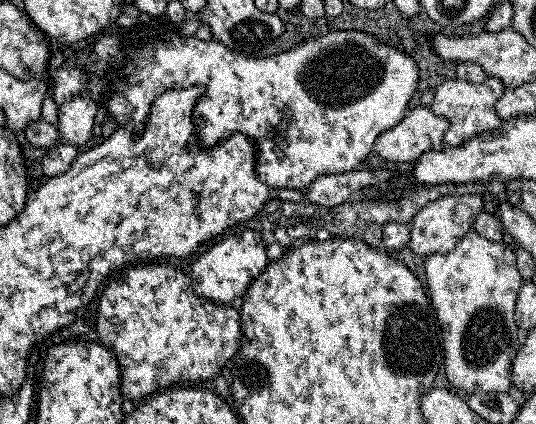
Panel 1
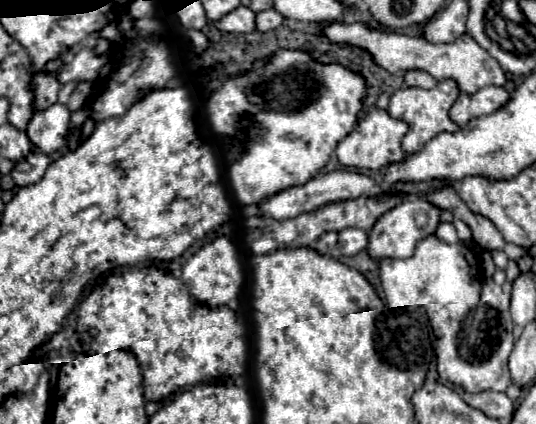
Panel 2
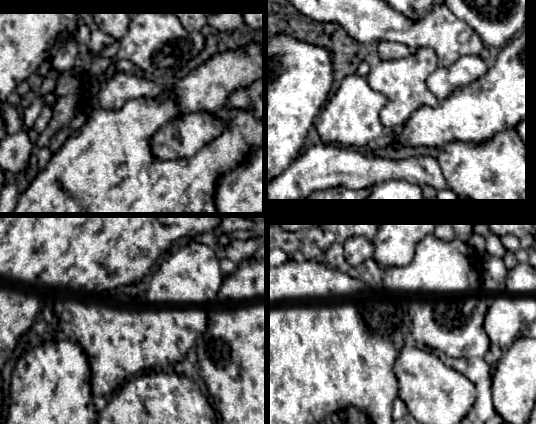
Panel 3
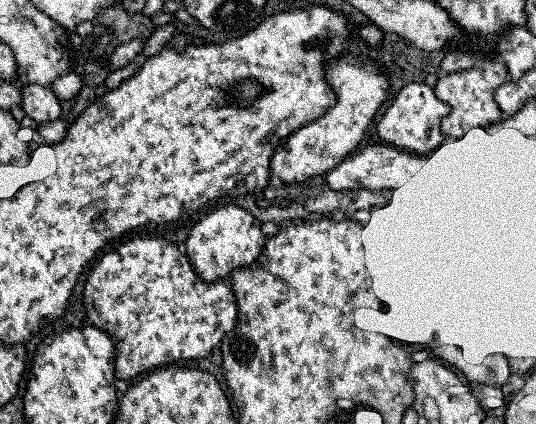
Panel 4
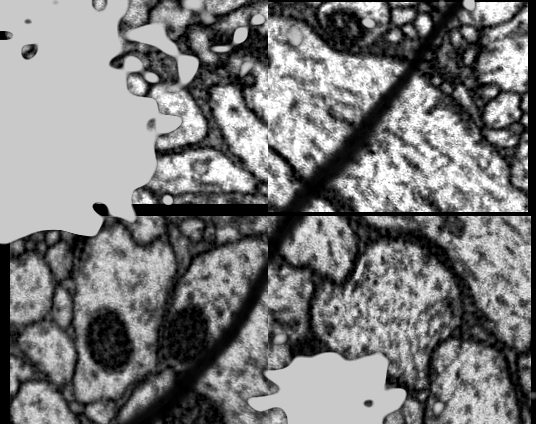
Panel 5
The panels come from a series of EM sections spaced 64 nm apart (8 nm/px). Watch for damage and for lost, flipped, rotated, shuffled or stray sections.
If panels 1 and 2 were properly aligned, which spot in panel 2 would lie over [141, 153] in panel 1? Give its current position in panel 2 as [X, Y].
[120, 161]

